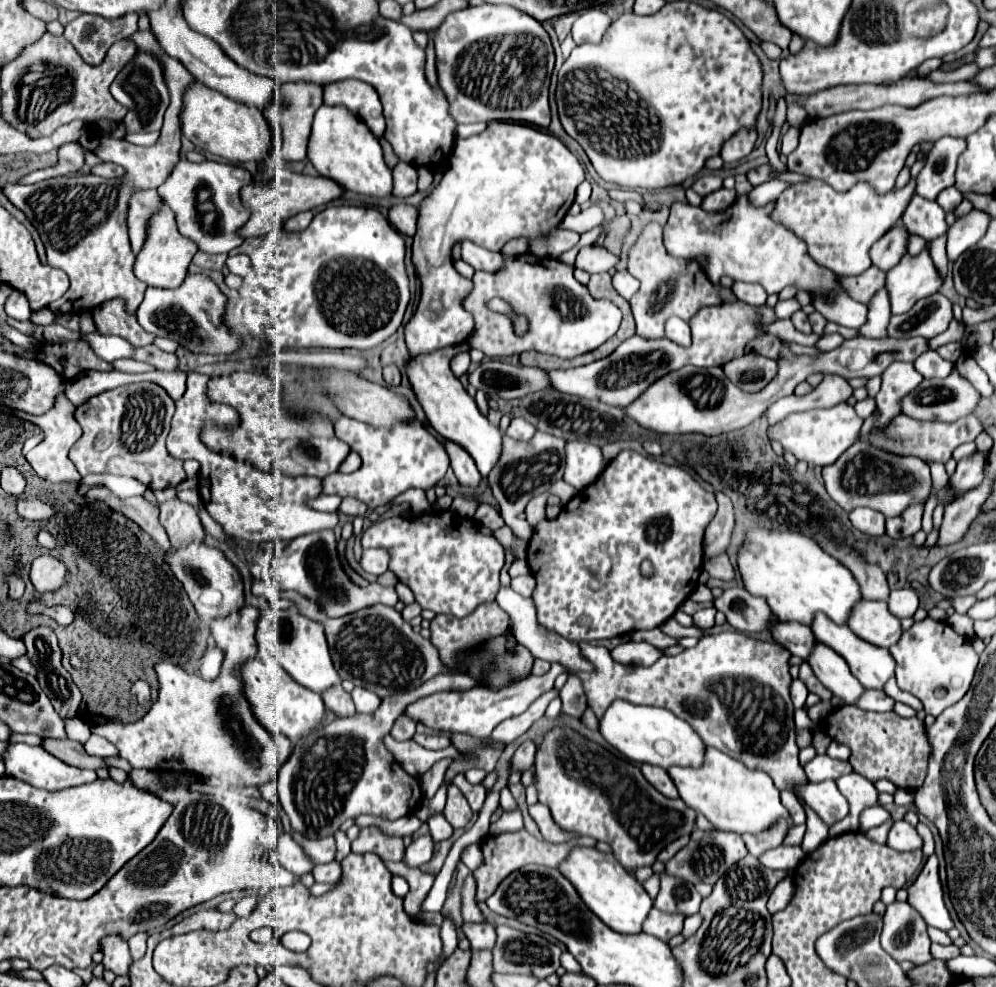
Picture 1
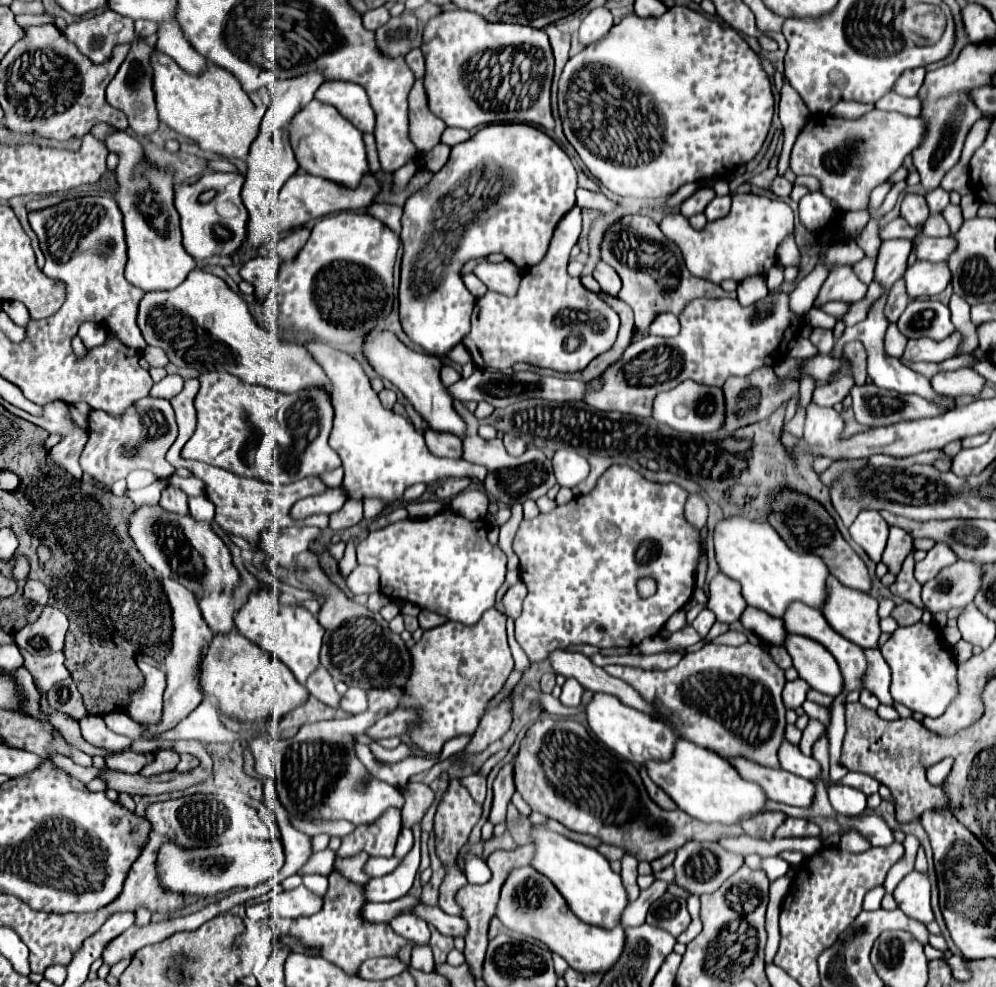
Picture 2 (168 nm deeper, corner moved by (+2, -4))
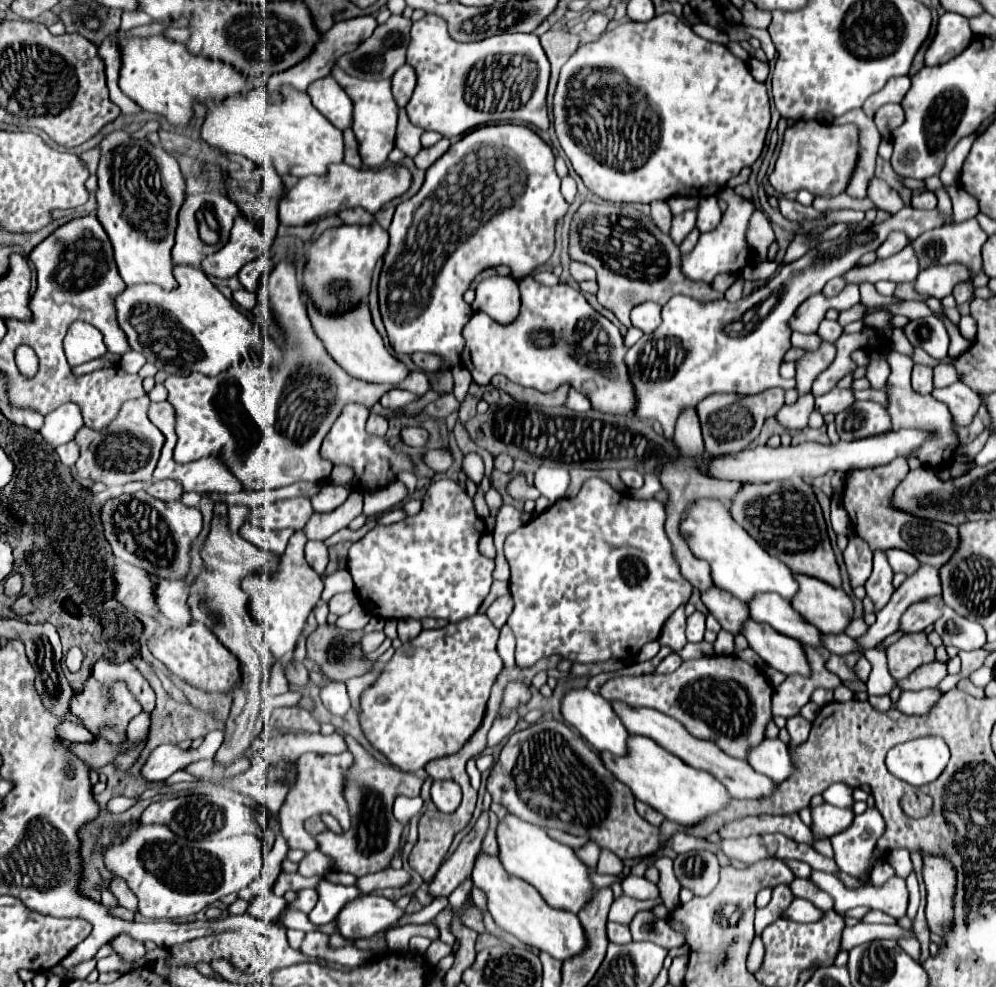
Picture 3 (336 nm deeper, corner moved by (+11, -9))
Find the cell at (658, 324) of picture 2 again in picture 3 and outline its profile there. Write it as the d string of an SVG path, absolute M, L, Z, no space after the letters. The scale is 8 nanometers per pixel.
M642 303L642 305L636 305L630 313L630 319L632 319L632 325L638 327L640 331L644 331L646 335L656 331L662 323L662 317L660 317L660 305L658 303Z

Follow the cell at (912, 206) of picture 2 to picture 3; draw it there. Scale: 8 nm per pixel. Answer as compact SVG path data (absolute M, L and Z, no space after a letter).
M876 177L870 181L868 197L878 209L882 209L886 213L896 213L896 211L900 211L904 207L904 201L898 195L898 191L894 191L882 179L876 179Z

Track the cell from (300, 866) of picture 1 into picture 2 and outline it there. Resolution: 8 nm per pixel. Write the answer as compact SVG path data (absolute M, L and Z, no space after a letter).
M279 838L229 842L209 848L181 848L175 842L167 840L157 852L157 874L161 888L167 892L199 898L217 898L219 894L225 894L233 888L253 888L261 882L267 882L281 872L283 862L285 854Z

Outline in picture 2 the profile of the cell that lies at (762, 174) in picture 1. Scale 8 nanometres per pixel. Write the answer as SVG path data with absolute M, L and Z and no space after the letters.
M779 176L773 180L773 186L771 186L773 194L777 194L779 198L787 198L791 194L791 188L793 188L793 184L785 178L779 178Z

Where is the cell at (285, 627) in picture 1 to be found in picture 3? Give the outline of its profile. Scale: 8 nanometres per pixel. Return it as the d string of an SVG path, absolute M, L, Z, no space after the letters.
M296 531L290 537L290 543L280 557L280 569L276 575L252 575L242 579L242 589L248 593L250 603L248 611L256 625L262 631L264 645L270 649L274 661L282 661L284 657L292 655L300 637L304 637L304 627L306 627L306 617L308 613L316 607L322 595L322 577L306 563L304 559L304 545L306 545L306 535L302 531Z

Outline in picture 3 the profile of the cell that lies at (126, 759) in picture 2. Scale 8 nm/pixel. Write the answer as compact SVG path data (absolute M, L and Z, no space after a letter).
M160 745L150 753L140 773L146 781L164 781L168 775L184 769L196 759L194 751L184 751L176 745Z

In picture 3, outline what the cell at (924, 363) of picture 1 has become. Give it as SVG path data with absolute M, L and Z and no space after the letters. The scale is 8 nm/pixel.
M960 381L942 389L934 389L932 397L948 405L958 425L968 425L980 405L980 397L976 395L976 391L972 391L966 383L960 383Z

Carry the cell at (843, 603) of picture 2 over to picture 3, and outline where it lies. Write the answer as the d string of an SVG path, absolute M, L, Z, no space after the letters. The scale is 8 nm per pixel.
M796 575L796 579L800 591L792 599L792 607L826 635L844 633L854 617L854 603L844 589L834 589L832 585L808 575Z

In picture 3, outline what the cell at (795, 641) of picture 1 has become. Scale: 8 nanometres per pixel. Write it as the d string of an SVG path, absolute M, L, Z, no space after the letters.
M712 587L710 591L702 593L702 601L708 607L708 611L718 619L722 629L730 631L732 635L742 633L744 623L750 619L748 605L734 599L730 593L724 593L718 587Z

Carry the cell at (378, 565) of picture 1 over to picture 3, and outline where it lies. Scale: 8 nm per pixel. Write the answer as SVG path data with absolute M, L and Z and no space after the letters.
M346 591L346 593L334 595L334 597L328 601L328 607L330 607L330 613L344 615L344 613L348 613L356 603L358 603L356 591Z

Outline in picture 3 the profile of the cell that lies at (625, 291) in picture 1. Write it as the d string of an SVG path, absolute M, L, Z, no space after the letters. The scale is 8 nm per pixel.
M572 261L570 265L570 275L574 281L596 281L596 271L590 267L590 265L584 265L584 263L578 263L578 261Z

